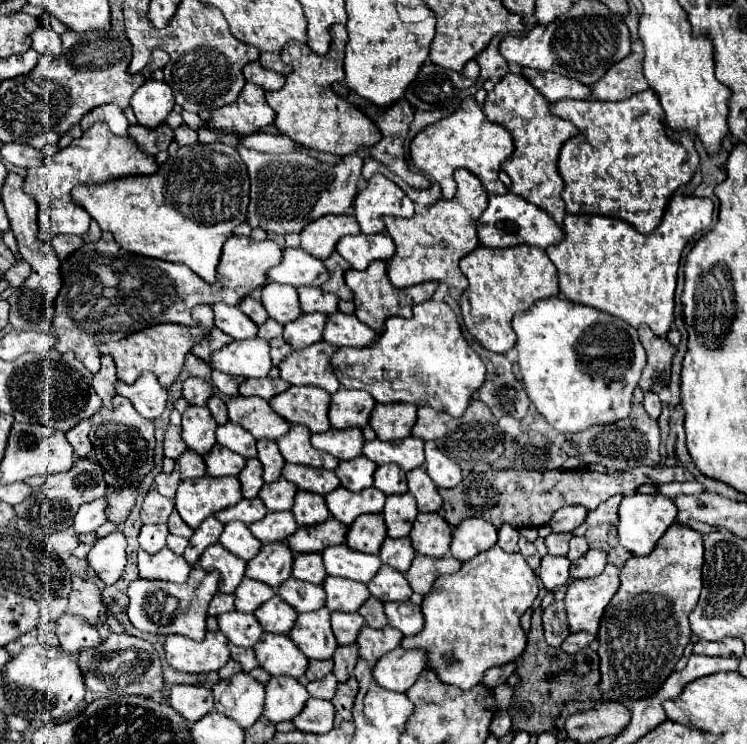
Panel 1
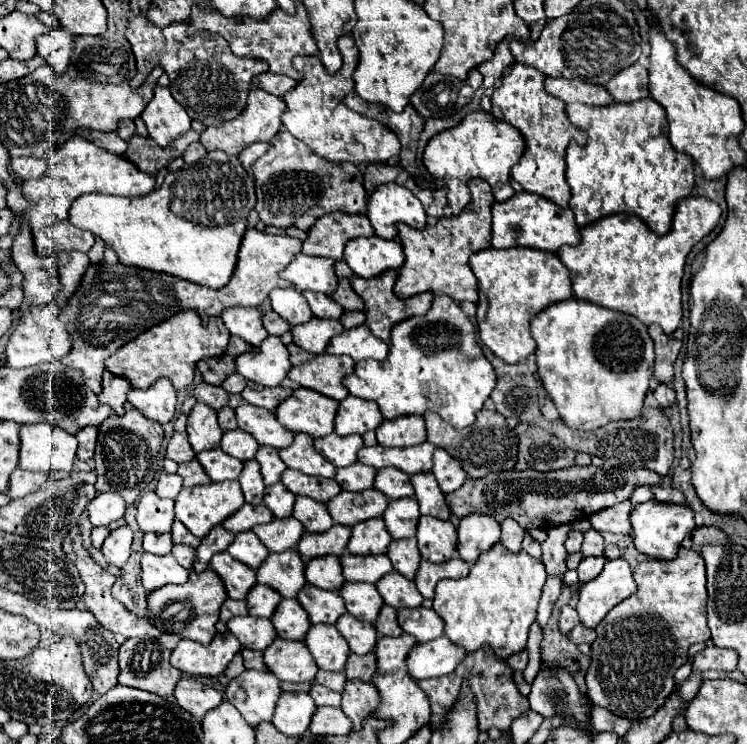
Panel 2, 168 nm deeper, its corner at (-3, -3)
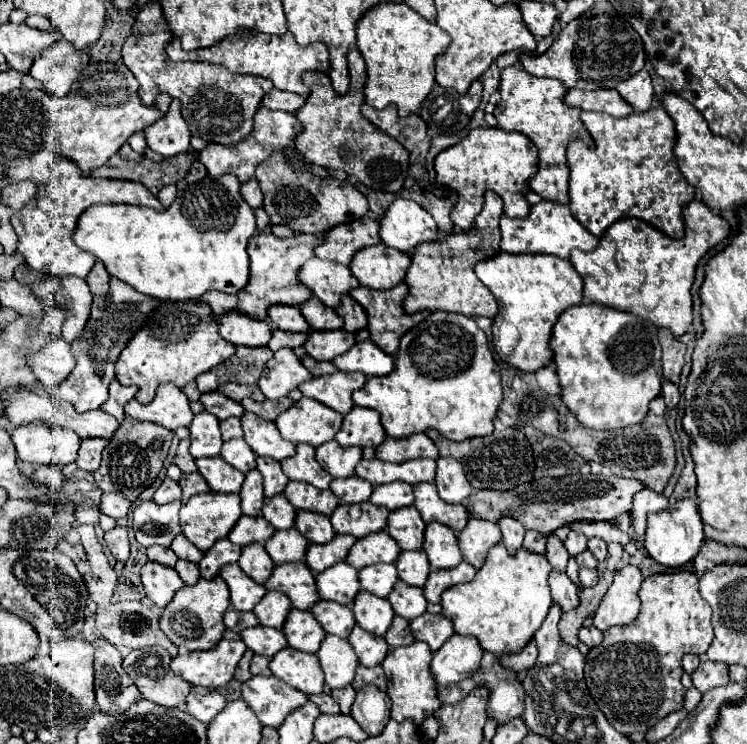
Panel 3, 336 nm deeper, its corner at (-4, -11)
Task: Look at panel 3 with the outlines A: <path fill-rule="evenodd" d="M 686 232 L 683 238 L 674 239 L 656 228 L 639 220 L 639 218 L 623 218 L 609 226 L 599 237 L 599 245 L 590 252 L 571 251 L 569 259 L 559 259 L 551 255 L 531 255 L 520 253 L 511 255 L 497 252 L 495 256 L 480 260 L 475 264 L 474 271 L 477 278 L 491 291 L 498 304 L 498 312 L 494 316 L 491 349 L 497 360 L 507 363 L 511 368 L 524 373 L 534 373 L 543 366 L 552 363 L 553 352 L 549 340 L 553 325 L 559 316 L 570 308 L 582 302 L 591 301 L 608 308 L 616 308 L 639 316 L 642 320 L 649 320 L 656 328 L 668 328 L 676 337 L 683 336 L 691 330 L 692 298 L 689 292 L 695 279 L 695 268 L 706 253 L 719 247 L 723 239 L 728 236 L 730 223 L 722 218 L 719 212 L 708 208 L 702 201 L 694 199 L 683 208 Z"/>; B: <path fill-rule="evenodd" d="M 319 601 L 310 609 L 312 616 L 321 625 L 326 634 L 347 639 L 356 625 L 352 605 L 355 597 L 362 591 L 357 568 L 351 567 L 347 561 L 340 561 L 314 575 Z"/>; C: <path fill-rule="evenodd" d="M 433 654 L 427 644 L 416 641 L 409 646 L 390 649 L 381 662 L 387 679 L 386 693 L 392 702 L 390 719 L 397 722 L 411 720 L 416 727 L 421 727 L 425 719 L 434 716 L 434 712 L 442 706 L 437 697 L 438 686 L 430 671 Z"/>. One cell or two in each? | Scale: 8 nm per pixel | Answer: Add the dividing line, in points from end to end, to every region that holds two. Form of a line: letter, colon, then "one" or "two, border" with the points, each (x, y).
A: two, border (569, 259), (570, 264), (582, 280), (582, 296), (585, 299)
B: two, border (319, 599), (329, 599), (333, 602), (350, 606)
C: one

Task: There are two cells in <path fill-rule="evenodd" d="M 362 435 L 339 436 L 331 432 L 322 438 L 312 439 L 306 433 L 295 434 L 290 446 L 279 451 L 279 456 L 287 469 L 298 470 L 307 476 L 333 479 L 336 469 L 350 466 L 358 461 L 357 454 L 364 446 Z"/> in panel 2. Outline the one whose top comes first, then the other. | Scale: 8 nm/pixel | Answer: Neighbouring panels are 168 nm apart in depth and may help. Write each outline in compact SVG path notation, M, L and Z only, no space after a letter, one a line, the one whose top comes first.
M334 431L322 438L313 439L313 443L315 450L338 469L358 461L357 454L364 446L362 439L362 435L339 436Z
M306 433L295 434L290 446L279 451L287 469L298 470L307 476L333 479L335 466L315 450L313 439Z

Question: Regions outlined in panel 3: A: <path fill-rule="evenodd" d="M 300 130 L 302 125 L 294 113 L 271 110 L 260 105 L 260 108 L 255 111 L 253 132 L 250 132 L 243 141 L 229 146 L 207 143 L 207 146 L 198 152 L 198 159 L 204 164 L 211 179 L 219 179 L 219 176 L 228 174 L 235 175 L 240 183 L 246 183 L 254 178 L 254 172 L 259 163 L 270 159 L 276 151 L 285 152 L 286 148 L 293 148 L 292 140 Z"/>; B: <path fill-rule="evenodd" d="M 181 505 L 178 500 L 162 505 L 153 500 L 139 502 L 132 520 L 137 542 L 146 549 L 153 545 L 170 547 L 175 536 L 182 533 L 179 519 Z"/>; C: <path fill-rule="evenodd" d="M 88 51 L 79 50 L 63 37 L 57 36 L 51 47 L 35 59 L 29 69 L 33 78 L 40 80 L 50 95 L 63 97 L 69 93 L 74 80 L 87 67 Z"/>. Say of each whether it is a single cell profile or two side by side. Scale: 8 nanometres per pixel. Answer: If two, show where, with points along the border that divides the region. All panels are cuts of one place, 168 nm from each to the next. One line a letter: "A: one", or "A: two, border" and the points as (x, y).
A: one
B: one
C: one

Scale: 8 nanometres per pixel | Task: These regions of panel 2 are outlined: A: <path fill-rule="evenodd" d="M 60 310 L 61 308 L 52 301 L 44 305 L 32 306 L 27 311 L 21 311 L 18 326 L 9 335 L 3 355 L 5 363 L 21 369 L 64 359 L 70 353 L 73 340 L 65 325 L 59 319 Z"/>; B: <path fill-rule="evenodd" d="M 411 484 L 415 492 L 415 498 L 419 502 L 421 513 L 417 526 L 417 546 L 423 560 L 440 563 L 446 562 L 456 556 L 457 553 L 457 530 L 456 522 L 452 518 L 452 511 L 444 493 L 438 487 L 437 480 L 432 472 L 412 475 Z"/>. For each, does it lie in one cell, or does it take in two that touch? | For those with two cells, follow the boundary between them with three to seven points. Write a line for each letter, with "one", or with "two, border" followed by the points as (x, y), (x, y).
A: one
B: two, border (421, 515), (429, 514), (440, 519), (452, 520)

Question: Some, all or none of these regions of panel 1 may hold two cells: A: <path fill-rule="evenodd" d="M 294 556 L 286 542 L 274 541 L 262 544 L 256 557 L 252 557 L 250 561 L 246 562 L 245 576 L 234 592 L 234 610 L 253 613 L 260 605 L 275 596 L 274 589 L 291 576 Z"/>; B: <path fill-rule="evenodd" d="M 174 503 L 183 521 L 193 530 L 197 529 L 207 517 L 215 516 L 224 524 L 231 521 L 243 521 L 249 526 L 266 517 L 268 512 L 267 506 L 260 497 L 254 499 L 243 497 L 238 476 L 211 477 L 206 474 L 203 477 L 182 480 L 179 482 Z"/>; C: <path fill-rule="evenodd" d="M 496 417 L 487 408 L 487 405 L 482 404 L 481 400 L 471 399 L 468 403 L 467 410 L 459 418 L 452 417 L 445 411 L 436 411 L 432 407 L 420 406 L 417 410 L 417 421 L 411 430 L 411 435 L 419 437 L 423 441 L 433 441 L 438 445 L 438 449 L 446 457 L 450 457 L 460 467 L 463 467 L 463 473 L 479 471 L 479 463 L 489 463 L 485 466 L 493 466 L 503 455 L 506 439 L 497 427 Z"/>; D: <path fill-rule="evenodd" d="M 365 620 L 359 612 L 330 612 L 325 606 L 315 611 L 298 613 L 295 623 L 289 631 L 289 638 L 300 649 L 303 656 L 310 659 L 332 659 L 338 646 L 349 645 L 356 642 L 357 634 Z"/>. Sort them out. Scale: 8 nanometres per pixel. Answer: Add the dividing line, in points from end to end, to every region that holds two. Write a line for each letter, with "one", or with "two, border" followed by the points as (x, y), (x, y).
A: two, border (245, 576), (249, 576), (254, 580), (260, 580), (273, 589)
B: two, border (243, 498), (234, 504), (220, 508), (214, 515)
C: one
D: two, border (330, 612), (329, 624), (338, 645)

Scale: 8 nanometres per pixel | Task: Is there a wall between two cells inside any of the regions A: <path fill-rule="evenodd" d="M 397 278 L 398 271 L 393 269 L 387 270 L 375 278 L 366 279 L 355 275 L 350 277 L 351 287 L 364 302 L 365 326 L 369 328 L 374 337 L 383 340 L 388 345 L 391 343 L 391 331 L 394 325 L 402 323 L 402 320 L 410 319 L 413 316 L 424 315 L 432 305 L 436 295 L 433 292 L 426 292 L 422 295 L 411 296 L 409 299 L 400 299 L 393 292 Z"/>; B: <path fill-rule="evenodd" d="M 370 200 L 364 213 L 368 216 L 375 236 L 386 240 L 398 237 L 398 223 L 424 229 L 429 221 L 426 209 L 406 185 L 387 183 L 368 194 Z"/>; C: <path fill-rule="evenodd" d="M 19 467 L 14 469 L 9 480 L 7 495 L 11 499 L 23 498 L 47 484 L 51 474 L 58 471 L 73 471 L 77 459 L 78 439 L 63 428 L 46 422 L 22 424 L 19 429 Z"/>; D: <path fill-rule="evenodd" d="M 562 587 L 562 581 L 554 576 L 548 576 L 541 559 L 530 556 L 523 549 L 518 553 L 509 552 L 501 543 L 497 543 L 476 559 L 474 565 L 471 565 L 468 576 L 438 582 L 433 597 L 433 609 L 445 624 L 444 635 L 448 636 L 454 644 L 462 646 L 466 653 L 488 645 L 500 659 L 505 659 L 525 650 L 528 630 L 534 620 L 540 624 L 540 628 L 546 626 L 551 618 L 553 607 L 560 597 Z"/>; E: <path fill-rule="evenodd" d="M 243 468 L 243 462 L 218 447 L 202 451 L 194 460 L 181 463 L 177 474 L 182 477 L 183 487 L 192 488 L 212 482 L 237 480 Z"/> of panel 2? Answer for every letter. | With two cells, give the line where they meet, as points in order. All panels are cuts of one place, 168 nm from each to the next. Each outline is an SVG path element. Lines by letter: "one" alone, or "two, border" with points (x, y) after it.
A: one
B: one
C: two, border (18, 467), (47, 471), (50, 474)
D: two, border (548, 576), (541, 589), (535, 620)
E: two, border (196, 457), (203, 469), (212, 481)

